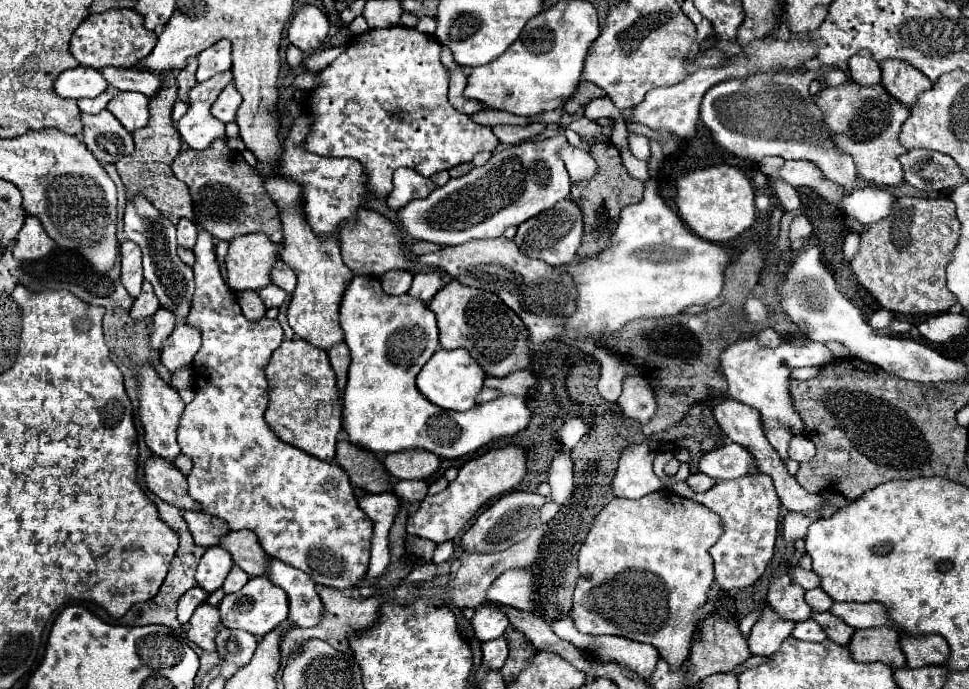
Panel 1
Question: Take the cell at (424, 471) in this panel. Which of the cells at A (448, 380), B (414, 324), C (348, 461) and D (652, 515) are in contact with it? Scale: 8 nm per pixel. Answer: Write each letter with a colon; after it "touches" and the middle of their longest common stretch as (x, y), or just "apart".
A: apart
B: touches (414, 447)
C: touches (385, 468)
D: apart

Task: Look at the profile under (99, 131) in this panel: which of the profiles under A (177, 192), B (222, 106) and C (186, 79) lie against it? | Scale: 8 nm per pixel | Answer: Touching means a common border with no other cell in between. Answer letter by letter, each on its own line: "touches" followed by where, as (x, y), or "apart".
A: touches (130, 152)
B: apart
C: apart

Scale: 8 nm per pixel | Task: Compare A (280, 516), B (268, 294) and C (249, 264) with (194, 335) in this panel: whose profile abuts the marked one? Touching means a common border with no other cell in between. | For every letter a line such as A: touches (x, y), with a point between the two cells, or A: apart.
A: touches (201, 338)
B: apart
C: apart

